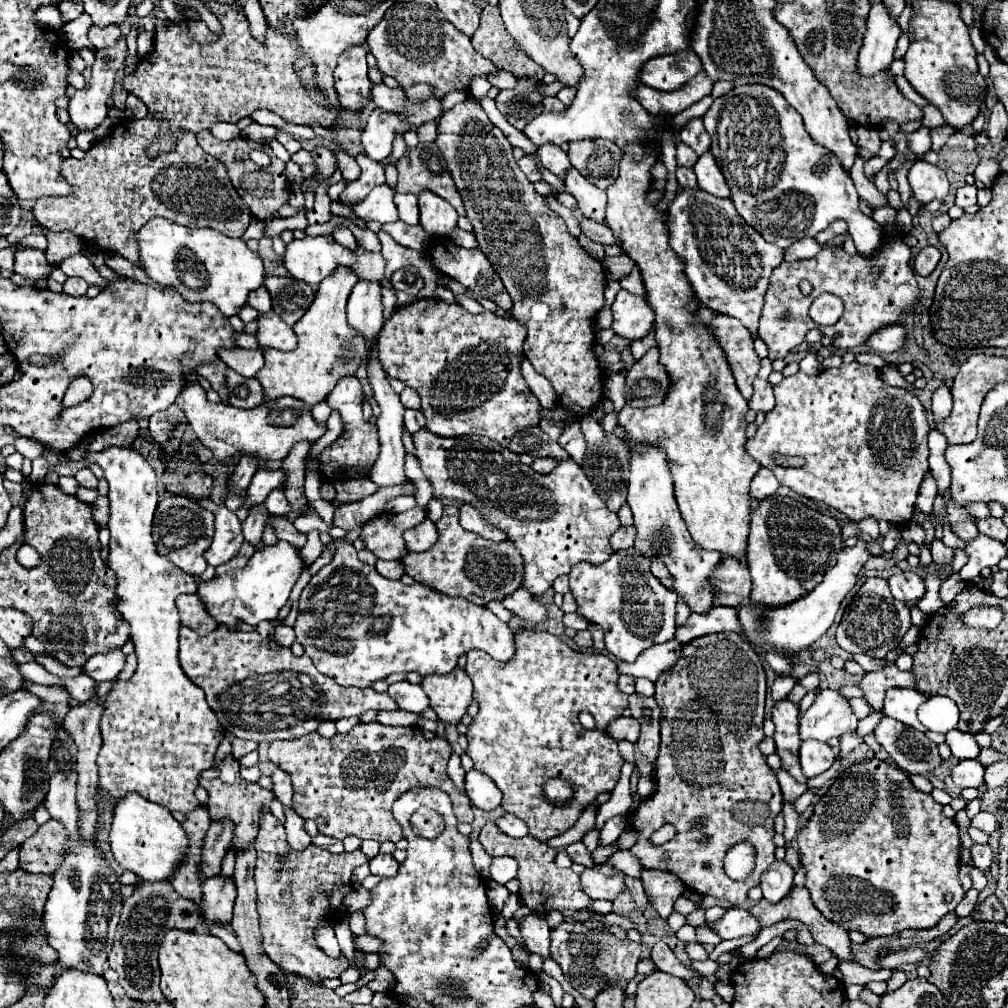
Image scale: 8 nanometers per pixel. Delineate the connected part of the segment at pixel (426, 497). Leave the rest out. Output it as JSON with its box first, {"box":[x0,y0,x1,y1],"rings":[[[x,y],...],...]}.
{"box":[408,477,432,509],"rings":[[[408,477],[414,485],[416,485],[416,501],[422,509],[426,509],[428,501],[432,499],[432,489],[430,489],[430,483],[426,477]]]}

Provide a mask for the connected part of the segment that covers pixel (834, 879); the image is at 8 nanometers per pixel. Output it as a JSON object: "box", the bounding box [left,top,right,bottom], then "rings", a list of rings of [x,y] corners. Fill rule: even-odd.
{"box":[796,759,964,938],"rings":[[[868,759],[864,763],[858,763],[858,765],[852,765],[848,767],[836,781],[834,785],[826,791],[826,795],[822,795],[822,799],[816,803],[814,807],[814,815],[810,817],[810,821],[800,829],[796,841],[798,841],[798,851],[800,851],[800,859],[806,867],[806,887],[810,891],[810,897],[816,905],[816,909],[826,917],[830,919],[832,923],[844,927],[846,931],[860,931],[864,933],[867,938],[884,937],[884,935],[894,935],[898,931],[904,931],[904,929],[928,929],[928,927],[934,927],[946,913],[952,913],[956,909],[956,905],[962,901],[964,897],[964,889],[958,881],[958,865],[960,865],[960,839],[958,839],[958,827],[952,823],[952,819],[948,819],[944,813],[942,813],[942,805],[936,803],[928,793],[922,793],[922,791],[916,791],[910,783],[906,783],[908,775],[904,771],[900,771],[898,767],[892,767],[890,763],[886,761],[880,761],[880,759]],[[832,819],[856,819],[854,821],[854,827],[852,831],[848,833],[834,833],[832,831]],[[946,893],[952,893],[952,901],[946,901]]]}

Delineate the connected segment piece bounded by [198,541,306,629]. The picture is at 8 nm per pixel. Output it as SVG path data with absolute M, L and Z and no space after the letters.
M276 541L274 545L264 545L256 549L256 553L250 557L244 569L232 571L222 577L214 577L208 583L202 581L198 585L198 595L202 597L208 611L220 625L236 629L238 619L250 625L256 625L264 619L274 621L278 617L280 607L286 605L288 595L304 569L306 565L302 563L298 549L286 541Z

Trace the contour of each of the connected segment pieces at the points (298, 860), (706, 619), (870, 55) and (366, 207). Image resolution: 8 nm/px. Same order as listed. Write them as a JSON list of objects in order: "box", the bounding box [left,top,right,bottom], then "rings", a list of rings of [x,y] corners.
[{"box":[254,809,368,983],"rings":[[[270,809],[260,813],[256,851],[258,859],[254,879],[266,955],[284,971],[298,973],[314,983],[338,977],[352,963],[344,955],[338,959],[328,957],[312,941],[316,941],[314,933],[322,921],[332,921],[336,913],[342,913],[342,901],[352,889],[352,871],[358,865],[368,863],[368,857],[360,849],[352,853],[330,853],[328,849],[316,845],[308,845],[304,851],[294,851],[286,841],[284,825],[272,815]]]},{"box":[674,605,742,643],"rings":[[[714,605],[706,613],[690,613],[684,625],[676,627],[674,641],[688,643],[692,637],[708,635],[708,633],[720,633],[720,631],[736,631],[742,633],[738,611],[734,607],[720,607]]]},{"box":[858,5,900,77],"rings":[[[874,5],[868,13],[864,43],[858,53],[858,73],[864,77],[872,77],[886,71],[894,61],[898,35],[900,27],[888,15],[888,11],[884,11],[884,5]]]},{"box":[352,183,398,223],"rings":[[[388,183],[376,185],[370,191],[370,195],[362,203],[354,205],[352,209],[364,221],[374,219],[378,223],[388,223],[388,221],[398,219],[398,211],[394,205],[394,189]]]}]

